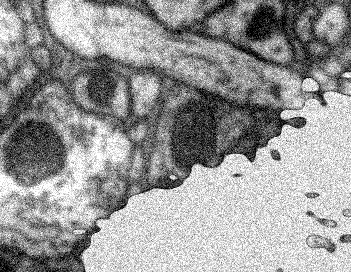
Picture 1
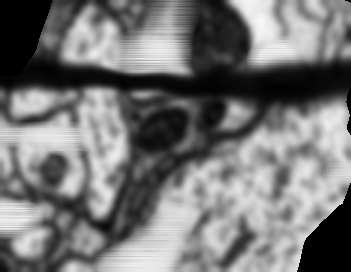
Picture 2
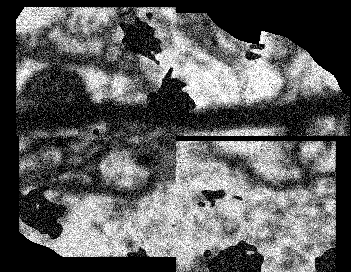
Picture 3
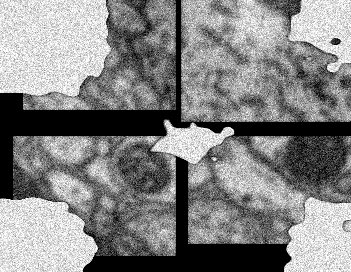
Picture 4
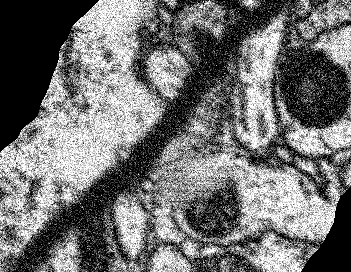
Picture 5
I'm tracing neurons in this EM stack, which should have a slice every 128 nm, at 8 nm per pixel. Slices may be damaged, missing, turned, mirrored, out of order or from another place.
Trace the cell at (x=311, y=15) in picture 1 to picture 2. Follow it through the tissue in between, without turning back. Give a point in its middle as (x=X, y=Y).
(x=45, y=211)

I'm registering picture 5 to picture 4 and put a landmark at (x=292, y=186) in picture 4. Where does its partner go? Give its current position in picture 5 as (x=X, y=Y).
(x=274, y=84)

